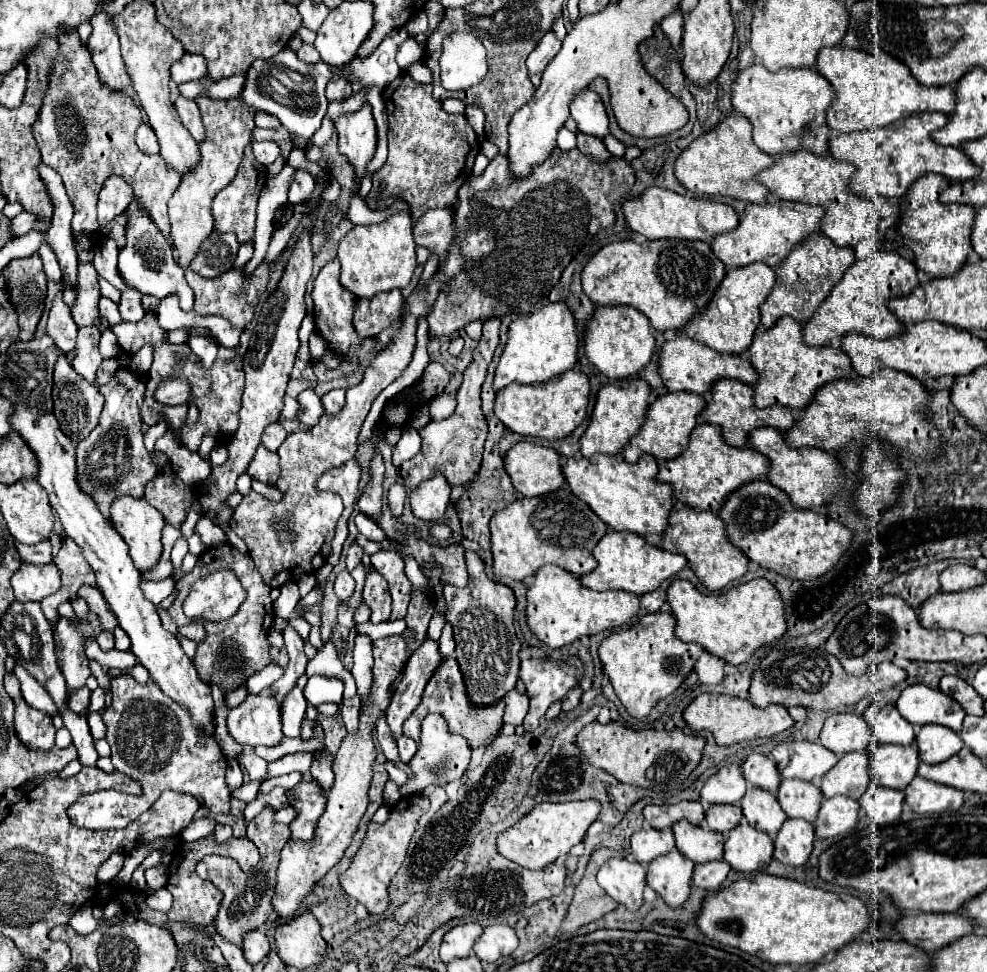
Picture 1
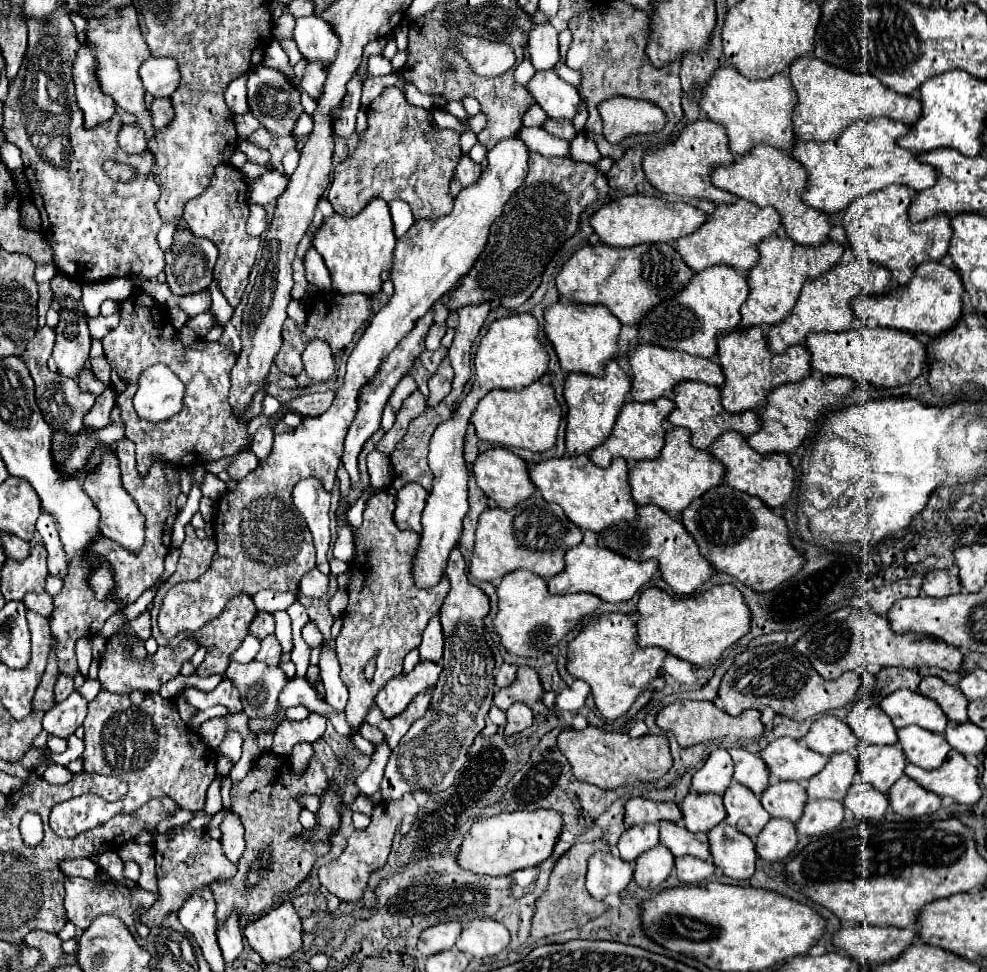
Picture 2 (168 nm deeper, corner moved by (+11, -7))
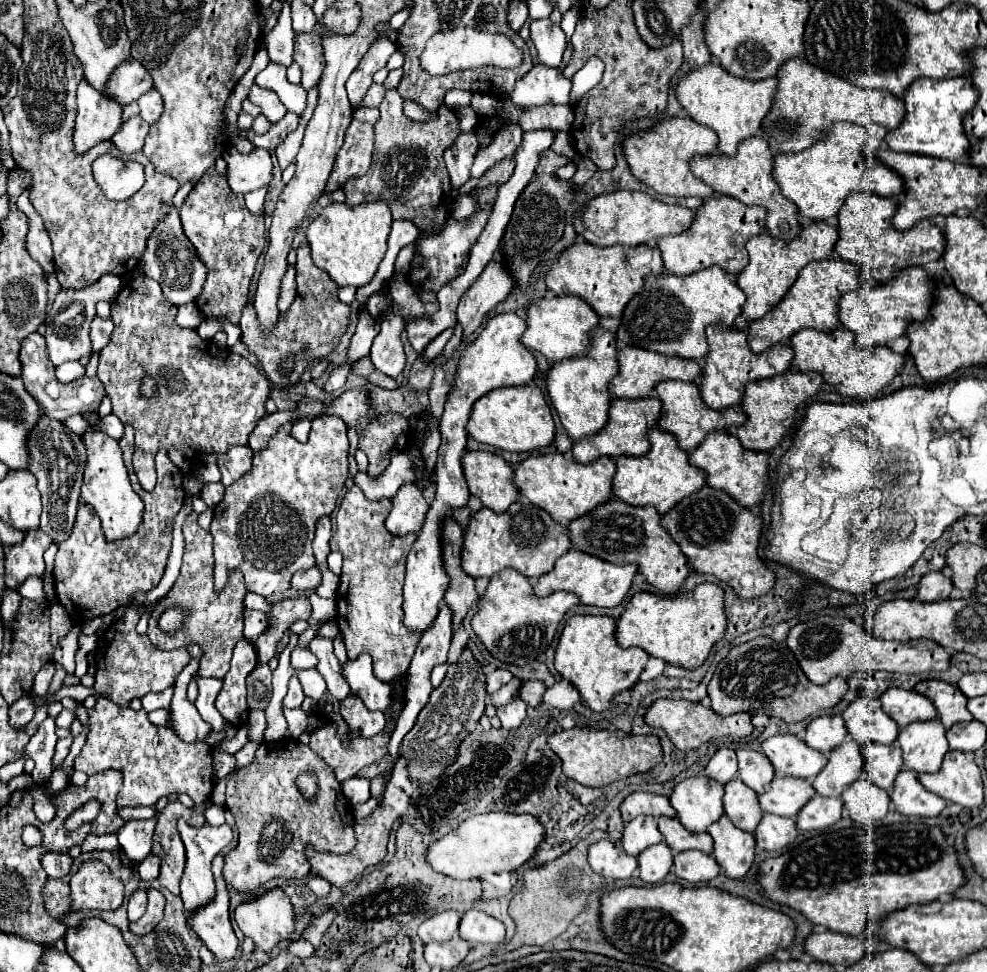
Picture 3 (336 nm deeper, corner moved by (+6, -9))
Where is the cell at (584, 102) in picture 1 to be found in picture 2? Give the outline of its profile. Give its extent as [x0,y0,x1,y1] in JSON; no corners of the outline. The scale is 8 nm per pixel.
[526,71,580,119]

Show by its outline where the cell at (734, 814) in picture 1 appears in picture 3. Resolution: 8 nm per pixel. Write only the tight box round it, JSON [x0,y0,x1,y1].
[671,777,725,833]

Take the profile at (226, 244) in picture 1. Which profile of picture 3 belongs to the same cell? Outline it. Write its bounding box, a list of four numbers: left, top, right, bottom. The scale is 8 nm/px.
[141,207,207,305]

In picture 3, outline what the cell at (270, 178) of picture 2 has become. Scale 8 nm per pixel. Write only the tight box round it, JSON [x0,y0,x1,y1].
[223,147,273,193]

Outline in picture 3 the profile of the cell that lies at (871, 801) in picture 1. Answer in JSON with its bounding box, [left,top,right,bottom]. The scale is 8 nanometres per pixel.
[843,775,889,823]

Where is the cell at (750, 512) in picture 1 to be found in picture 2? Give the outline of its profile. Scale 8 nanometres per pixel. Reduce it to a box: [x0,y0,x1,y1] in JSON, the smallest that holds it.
[680,483,804,593]

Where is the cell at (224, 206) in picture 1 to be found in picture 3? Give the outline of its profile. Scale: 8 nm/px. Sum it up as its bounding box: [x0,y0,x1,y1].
[181,167,265,323]

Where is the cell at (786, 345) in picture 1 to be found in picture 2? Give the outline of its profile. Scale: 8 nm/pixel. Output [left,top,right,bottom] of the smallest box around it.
[718,327,810,413]

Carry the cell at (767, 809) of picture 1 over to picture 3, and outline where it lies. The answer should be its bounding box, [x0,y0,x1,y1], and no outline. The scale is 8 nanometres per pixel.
[723,777,763,833]

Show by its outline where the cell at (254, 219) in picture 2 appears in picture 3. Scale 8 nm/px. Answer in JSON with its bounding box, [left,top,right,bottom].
[245,189,267,217]

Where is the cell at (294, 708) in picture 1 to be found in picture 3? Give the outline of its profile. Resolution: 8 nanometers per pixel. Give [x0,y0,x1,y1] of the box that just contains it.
[247,665,273,707]

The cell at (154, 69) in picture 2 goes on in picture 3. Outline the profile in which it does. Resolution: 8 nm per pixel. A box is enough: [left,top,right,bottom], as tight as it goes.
[107,59,155,105]

